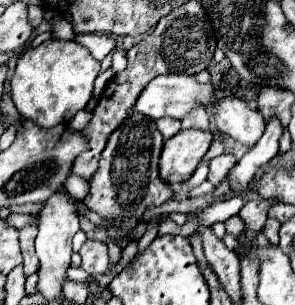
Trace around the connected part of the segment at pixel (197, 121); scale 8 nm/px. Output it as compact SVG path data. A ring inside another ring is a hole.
M197 106L193 112L189 112L181 122L183 122L183 128L185 128L185 130L187 130L187 128L203 128L203 130L209 130L207 112L205 112L201 106Z

